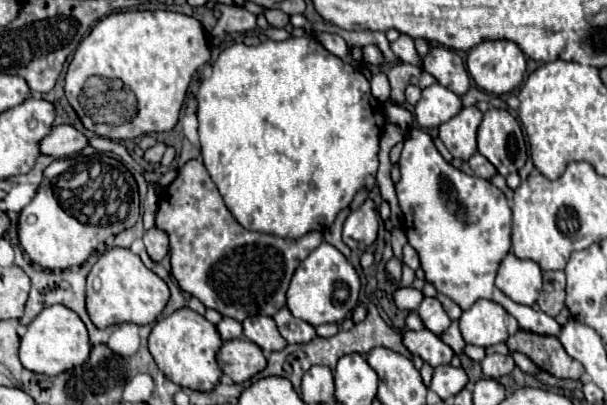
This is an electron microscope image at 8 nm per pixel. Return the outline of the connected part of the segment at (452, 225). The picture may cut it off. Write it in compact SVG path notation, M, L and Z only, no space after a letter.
M418 127L408 131L398 165L402 177L396 183L396 195L404 211L402 227L408 243L420 255L426 281L456 301L462 309L468 309L478 299L490 299L516 317L520 329L540 335L558 335L560 325L552 317L514 303L494 285L496 269L512 247L512 213L508 213L504 193L486 179L454 169L438 153L432 137Z

